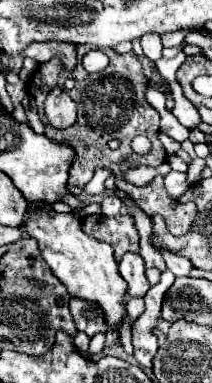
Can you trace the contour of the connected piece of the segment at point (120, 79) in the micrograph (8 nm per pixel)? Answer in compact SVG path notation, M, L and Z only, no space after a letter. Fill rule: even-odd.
M79 46L77 48L77 56L79 56L79 64L73 70L65 70L63 64L59 60L49 60L45 64L41 64L41 68L31 76L31 80L27 82L27 90L31 96L35 96L37 100L37 108L39 108L39 118L45 124L45 134L51 140L57 142L67 142L75 148L75 160L71 164L69 170L69 184L83 188L95 174L95 168L99 166L109 166L109 170L117 176L117 182L125 182L125 170L131 166L159 166L161 162L167 160L167 152L163 150L163 144L159 142L159 112L147 102L145 98L145 74L141 68L139 58L135 56L135 52L127 52L127 54L117 54L115 50L107 50L105 54L111 58L111 64L99 72L99 74L87 74L85 68L81 68L81 56L91 50L91 46ZM73 76L77 80L75 86L75 94L73 100L77 104L77 122L69 128L53 128L45 114L43 114L43 102L49 96L53 86L63 86L65 80ZM135 136L147 136L151 140L151 150L147 154L137 154L131 148L131 140ZM119 138L121 140L121 148L119 150L111 150L107 146L109 140ZM123 158L127 158L127 162L123 162Z

